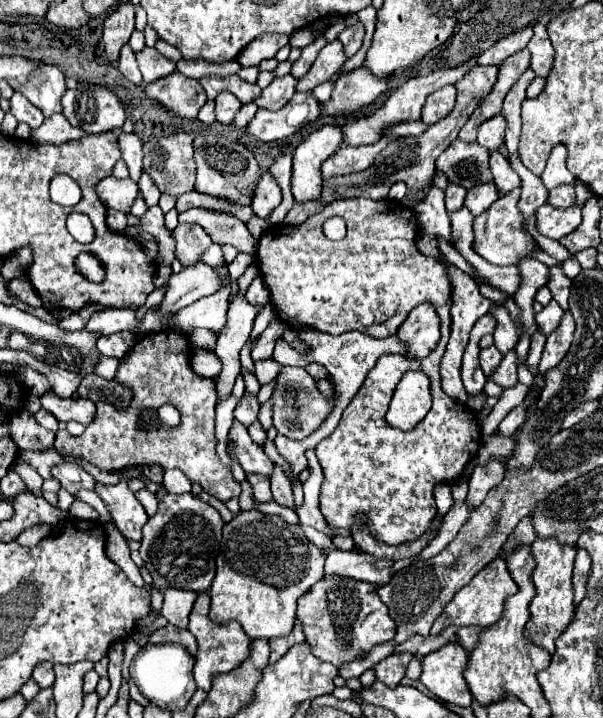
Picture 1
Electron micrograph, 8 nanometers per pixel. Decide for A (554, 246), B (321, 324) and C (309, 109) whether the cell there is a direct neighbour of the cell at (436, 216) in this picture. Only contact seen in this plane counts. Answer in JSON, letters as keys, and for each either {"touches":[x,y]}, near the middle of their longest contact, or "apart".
{"A":"apart","B":{"touches":[416,221]},"C":"apart"}

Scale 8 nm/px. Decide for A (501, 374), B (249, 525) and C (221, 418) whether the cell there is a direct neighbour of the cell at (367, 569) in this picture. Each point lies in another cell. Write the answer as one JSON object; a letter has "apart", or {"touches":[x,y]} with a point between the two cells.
{"A":"apart","B":{"touches":[323,564]},"C":"apart"}

